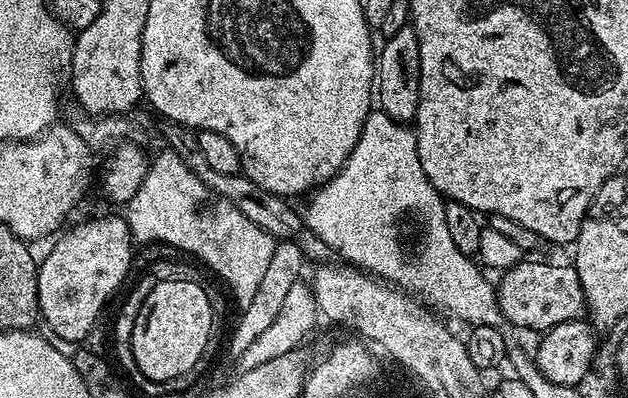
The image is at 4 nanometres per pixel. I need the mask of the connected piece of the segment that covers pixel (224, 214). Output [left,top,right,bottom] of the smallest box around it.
[124,151,276,306]

